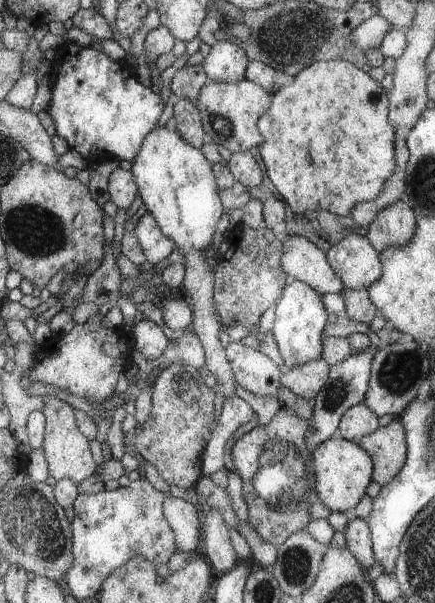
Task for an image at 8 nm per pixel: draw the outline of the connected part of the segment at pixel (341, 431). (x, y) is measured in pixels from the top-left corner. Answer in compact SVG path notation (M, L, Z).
M364 402L353 405L342 415L336 434L333 437L346 439L358 445L362 437L374 433L380 427L378 415L370 411Z

